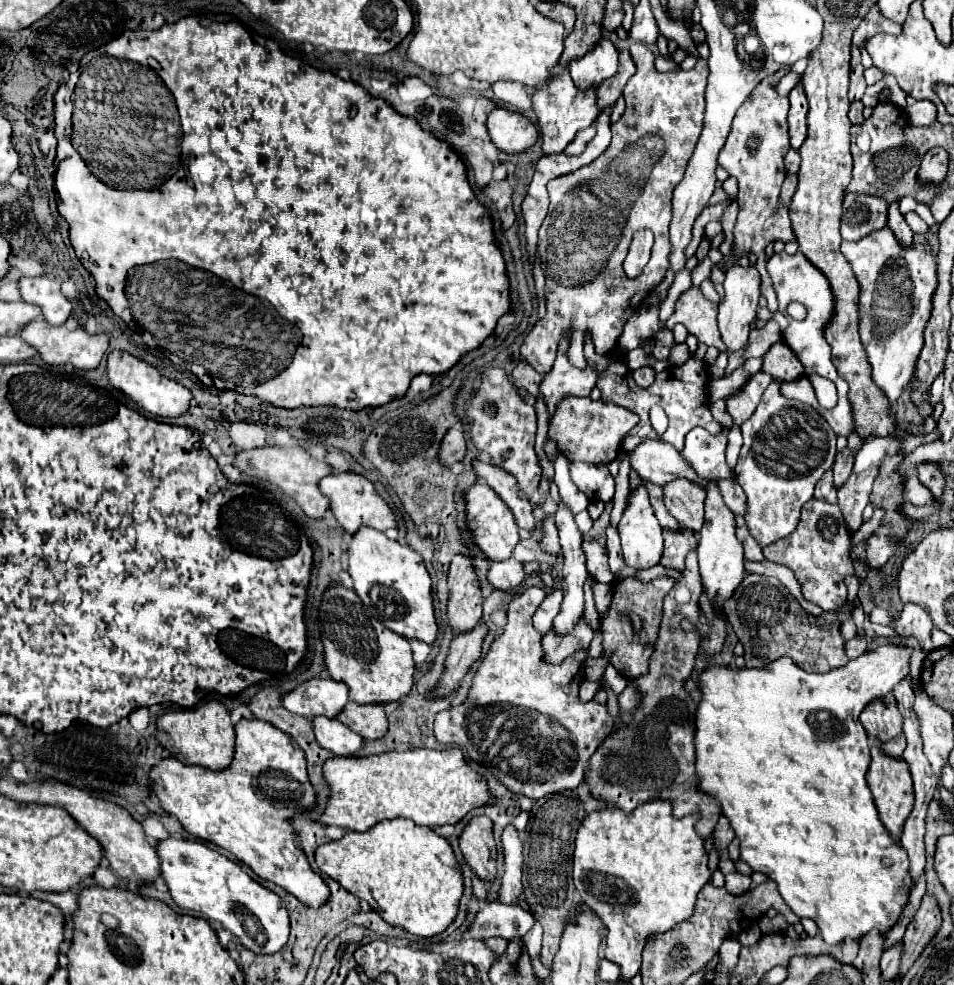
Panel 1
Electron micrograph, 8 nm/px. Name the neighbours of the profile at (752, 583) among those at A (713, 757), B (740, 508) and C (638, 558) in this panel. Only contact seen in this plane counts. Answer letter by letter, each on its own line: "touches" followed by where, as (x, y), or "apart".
A: touches (797, 665)
B: apart
C: apart

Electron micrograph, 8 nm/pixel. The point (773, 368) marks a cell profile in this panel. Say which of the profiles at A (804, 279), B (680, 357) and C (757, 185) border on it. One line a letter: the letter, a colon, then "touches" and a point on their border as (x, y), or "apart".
A: touches (797, 357)
B: apart
C: apart

